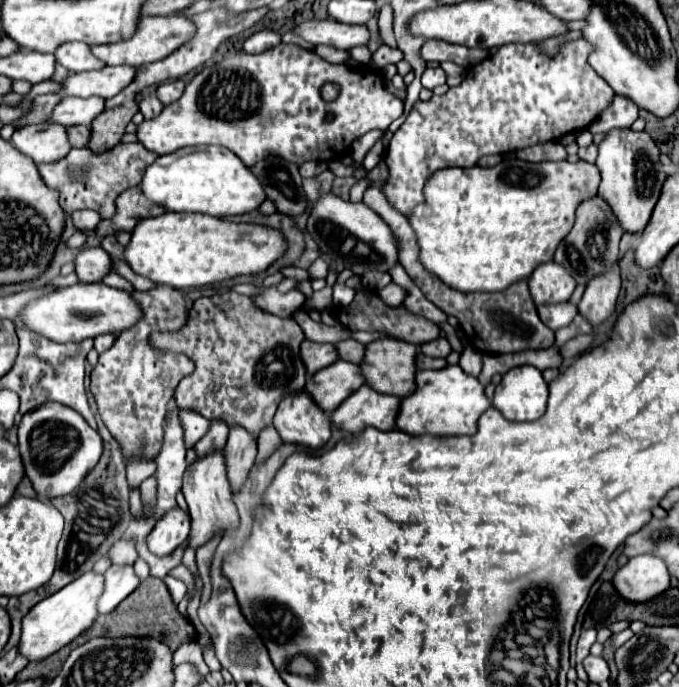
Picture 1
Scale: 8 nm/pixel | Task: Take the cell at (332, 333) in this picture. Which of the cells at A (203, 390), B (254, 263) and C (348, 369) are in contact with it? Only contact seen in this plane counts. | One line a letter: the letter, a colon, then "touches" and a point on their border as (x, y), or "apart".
A: touches (300, 326)
B: apart
C: apart

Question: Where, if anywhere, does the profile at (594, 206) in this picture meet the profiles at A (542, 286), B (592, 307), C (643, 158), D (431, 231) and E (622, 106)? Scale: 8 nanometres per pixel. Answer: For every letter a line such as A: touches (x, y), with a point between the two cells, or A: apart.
A: touches (565, 270)
B: touches (601, 271)
C: touches (613, 210)
D: touches (573, 223)
E: apart

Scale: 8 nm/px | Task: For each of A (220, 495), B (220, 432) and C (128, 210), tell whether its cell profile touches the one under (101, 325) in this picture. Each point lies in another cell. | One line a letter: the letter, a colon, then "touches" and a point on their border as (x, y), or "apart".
A: apart
B: apart
C: apart

